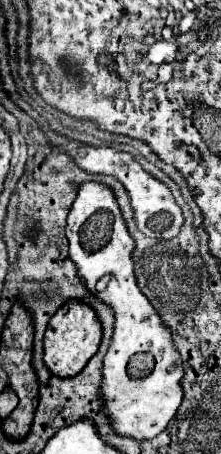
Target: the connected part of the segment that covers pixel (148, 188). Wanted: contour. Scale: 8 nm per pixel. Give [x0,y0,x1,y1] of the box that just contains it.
[67,146,185,240]

